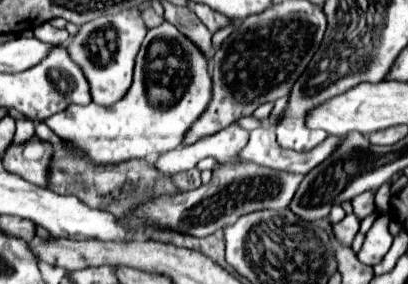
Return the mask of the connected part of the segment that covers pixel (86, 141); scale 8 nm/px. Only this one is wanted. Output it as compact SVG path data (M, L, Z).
M163 22L161 26L151 28L147 32L141 50L137 54L133 84L119 102L115 102L113 106L99 106L95 102L89 102L87 106L71 104L63 112L49 116L45 124L49 124L49 128L55 134L59 134L71 146L81 150L85 158L93 160L95 164L119 164L131 158L145 158L149 154L163 154L167 150L177 148L183 142L185 132L207 110L213 96L211 90L213 80L209 74L209 60L205 58L205 54L173 24Z

